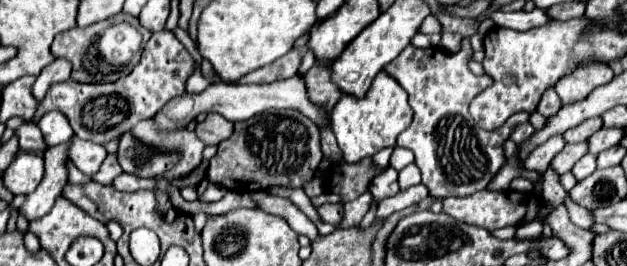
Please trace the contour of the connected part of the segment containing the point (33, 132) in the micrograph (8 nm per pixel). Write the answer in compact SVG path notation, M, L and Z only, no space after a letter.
M34 122L22 124L18 130L18 140L20 140L20 150L40 150L44 152L48 144L44 144L44 136L40 136L40 128Z

